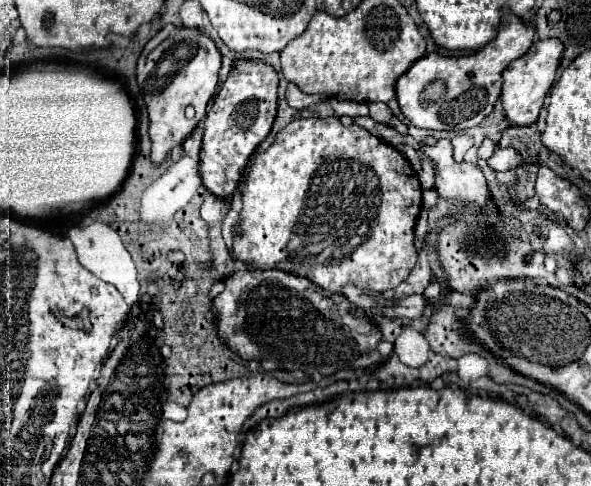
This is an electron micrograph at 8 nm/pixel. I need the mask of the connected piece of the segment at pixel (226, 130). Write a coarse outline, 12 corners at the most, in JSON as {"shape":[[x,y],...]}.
{"shape":[[231,67],[205,119],[199,177],[233,197],[269,135],[279,77]]}

